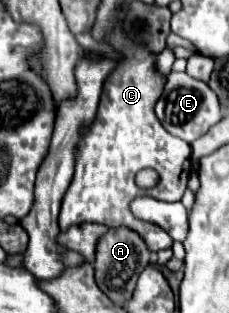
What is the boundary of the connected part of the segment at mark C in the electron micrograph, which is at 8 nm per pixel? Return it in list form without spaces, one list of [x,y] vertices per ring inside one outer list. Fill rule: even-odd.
[[[118,26],[112,30],[108,42],[124,54],[124,60],[118,62],[114,72],[104,82],[98,114],[78,142],[80,148],[76,148],[74,178],[64,194],[58,222],[60,230],[68,230],[68,226],[82,222],[124,226],[140,234],[150,252],[156,254],[162,248],[170,248],[172,238],[162,228],[136,220],[130,212],[130,202],[136,196],[152,196],[164,202],[180,200],[190,174],[190,144],[168,134],[154,114],[154,104],[166,82],[154,68],[154,56],[142,46],[134,46],[124,40]],[[142,168],[152,168],[158,172],[160,180],[154,188],[142,190],[136,184],[136,174]]]

